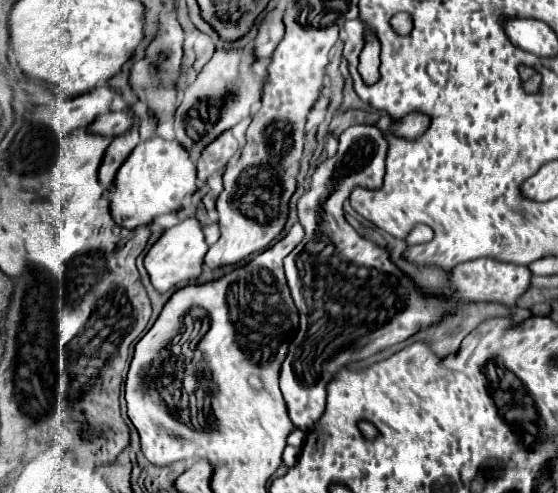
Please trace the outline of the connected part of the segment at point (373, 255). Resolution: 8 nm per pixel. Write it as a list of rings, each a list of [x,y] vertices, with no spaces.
[[[368,123],[352,125],[340,135],[338,143],[340,143],[338,153],[332,159],[326,159],[324,163],[318,165],[316,173],[312,175],[310,191],[306,191],[304,197],[298,201],[298,217],[300,223],[304,225],[306,235],[302,243],[284,261],[288,287],[292,291],[296,309],[300,313],[300,327],[294,339],[290,341],[290,349],[280,371],[280,389],[286,395],[290,419],[302,431],[310,431],[312,425],[322,417],[326,407],[326,385],[348,363],[368,359],[370,355],[376,355],[386,347],[402,343],[414,333],[428,329],[430,325],[450,317],[456,309],[470,303],[480,303],[480,301],[504,303],[511,308],[515,325],[532,315],[530,310],[517,306],[518,297],[528,289],[532,275],[526,267],[514,263],[502,263],[494,259],[474,259],[456,265],[448,273],[450,297],[430,295],[418,289],[416,283],[404,271],[400,271],[400,267],[394,265],[394,261],[390,259],[390,251],[386,247],[378,247],[376,243],[362,239],[360,233],[356,233],[356,229],[344,219],[342,205],[356,187],[378,189],[382,185],[384,159],[388,153],[388,141],[384,131]]]

